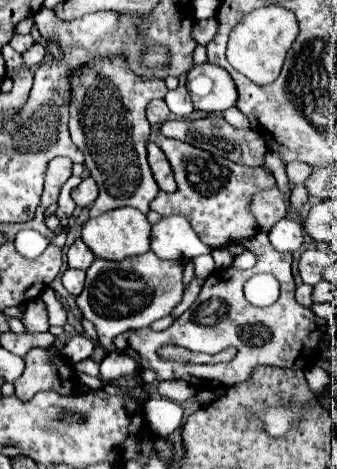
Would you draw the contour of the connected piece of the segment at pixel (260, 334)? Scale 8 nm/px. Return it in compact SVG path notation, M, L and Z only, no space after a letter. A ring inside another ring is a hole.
M259 231L254 236L242 240L245 249L255 253L258 262L250 270L214 270L210 278L206 280L200 296L194 302L194 310L184 312L180 318L174 320L174 324L162 332L156 332L152 328L124 332L122 336L114 338L114 346L118 352L132 354L140 360L142 368L152 368L158 374L158 380L186 380L194 384L196 388L222 388L222 386L234 386L238 382L244 382L250 378L252 370L258 364L272 364L290 368L294 360L300 356L304 338L308 338L316 330L316 316L310 308L300 306L294 300L294 278L292 278L292 254L282 254L272 248L268 239L268 233ZM260 272L270 272L280 282L280 298L268 306L268 308L256 308L244 298L244 282ZM162 346L180 346L192 352L208 352L216 354L228 346L236 346L238 354L230 362L222 364L192 364L192 362L172 362L164 360L158 350Z

